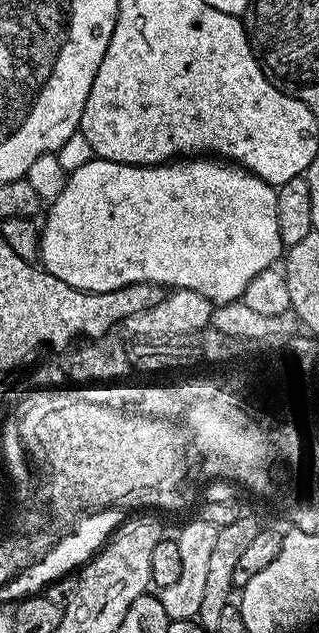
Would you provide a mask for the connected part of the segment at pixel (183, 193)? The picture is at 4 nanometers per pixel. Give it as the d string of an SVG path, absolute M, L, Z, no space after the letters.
M195 156L190 160L172 160L164 162L162 166L130 166L92 157L91 161L81 164L81 168L70 171L63 191L50 203L51 211L49 206L46 211L47 223L42 223L39 236L39 262L43 269L57 276L57 280L65 280L65 284L78 290L113 292L117 288L125 288L138 282L152 282L164 288L201 292L213 304L233 302L242 299L249 282L265 268L276 265L284 253L281 228L277 228L275 191L276 187L261 180L256 174L248 174L242 166L228 164L223 160L212 160L207 156Z

